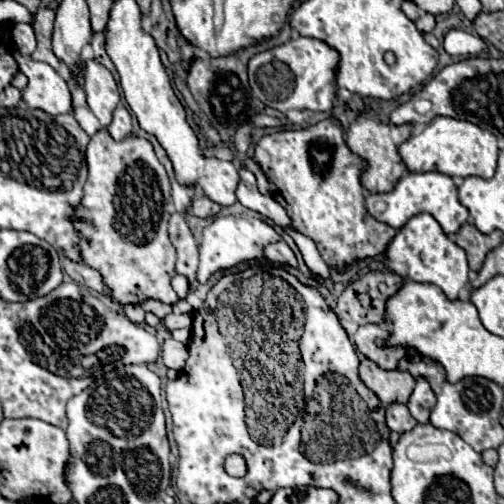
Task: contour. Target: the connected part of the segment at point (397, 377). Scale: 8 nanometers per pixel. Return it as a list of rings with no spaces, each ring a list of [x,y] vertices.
[[[362,358],[360,362],[360,378],[380,398],[382,404],[388,404],[388,402],[406,404],[412,394],[412,386],[416,384],[410,372],[382,370],[376,362],[368,358]]]

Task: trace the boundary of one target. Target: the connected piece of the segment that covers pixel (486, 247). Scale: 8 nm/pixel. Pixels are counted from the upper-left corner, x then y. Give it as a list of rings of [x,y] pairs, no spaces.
[[[466,222],[454,234],[454,242],[466,250],[470,270],[476,270],[478,272],[482,268],[482,264],[484,264],[486,254],[500,244],[500,232],[482,234],[474,224],[468,224]]]

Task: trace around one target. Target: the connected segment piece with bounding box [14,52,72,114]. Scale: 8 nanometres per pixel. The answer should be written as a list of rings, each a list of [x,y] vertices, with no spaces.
[[[14,54],[20,64],[20,72],[28,76],[28,86],[22,92],[22,100],[30,108],[44,110],[48,114],[66,114],[72,110],[72,96],[64,78],[48,64]]]

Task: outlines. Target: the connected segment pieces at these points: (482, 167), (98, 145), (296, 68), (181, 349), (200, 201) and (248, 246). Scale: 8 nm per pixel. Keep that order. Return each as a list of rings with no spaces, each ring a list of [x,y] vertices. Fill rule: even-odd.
[[[436,116],[432,122],[428,122],[418,134],[412,134],[400,148],[398,148],[404,164],[410,172],[428,172],[438,170],[448,176],[480,176],[480,178],[492,178],[496,170],[498,160],[498,146],[496,136],[482,130],[480,126],[456,120],[448,116]]]
[[[106,128],[98,130],[88,144],[86,150],[88,164],[88,180],[84,184],[84,196],[76,210],[78,218],[86,222],[76,222],[76,228],[82,232],[80,252],[84,264],[102,272],[106,286],[112,290],[114,300],[120,304],[140,304],[148,298],[160,300],[164,304],[176,304],[178,296],[170,286],[170,276],[176,274],[176,250],[168,240],[168,204],[170,202],[170,180],[154,154],[154,146],[150,140],[140,136],[126,136],[124,140],[114,140]]]
[[[298,36],[278,48],[256,54],[248,62],[250,88],[258,100],[280,112],[286,112],[290,108],[328,112],[332,110],[336,100],[338,60],[340,60],[338,52],[326,42]]]
[[[166,340],[164,342],[164,348],[162,348],[162,360],[168,368],[174,368],[174,370],[182,370],[184,364],[186,364],[186,358],[188,358],[188,346],[182,344],[182,342],[176,342],[176,340]]]
[[[198,194],[198,196],[194,198],[194,202],[192,202],[192,214],[198,216],[198,218],[210,218],[210,216],[218,214],[220,208],[222,208],[220,204],[212,202],[212,200],[210,200],[208,196],[204,196],[204,194]]]
[[[216,216],[202,234],[200,242],[200,268],[198,268],[198,282],[204,284],[214,272],[228,270],[238,266],[240,262],[264,258],[264,248],[272,242],[280,242],[280,234],[266,224],[262,218],[248,218],[248,216]]]

